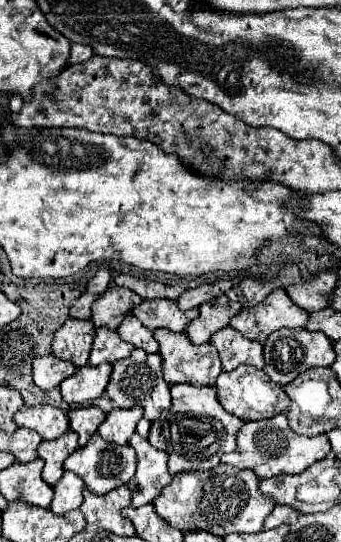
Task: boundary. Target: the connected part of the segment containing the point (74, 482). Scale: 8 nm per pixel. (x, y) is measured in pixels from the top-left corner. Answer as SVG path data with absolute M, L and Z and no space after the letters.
M65 471L61 481L53 487L55 489L55 497L53 497L53 503L51 503L51 511L55 515L63 515L71 509L79 509L81 505L81 499L83 499L83 481L79 475L71 473L71 471Z

